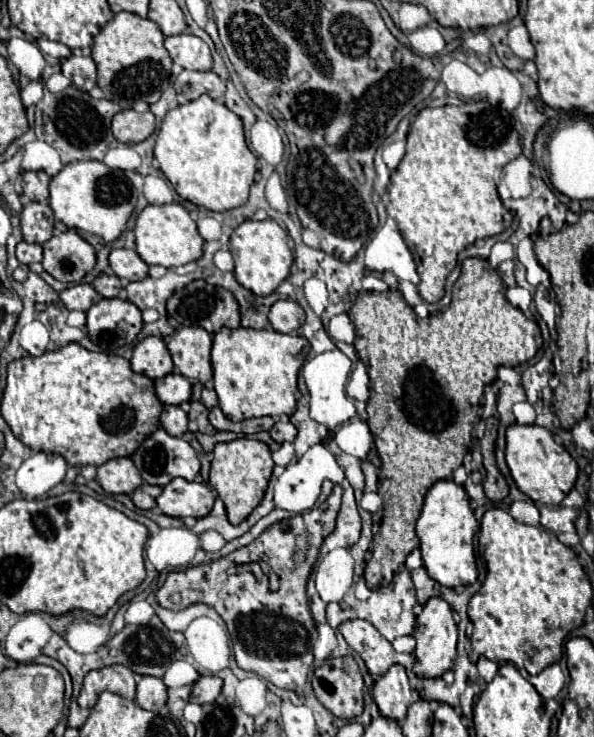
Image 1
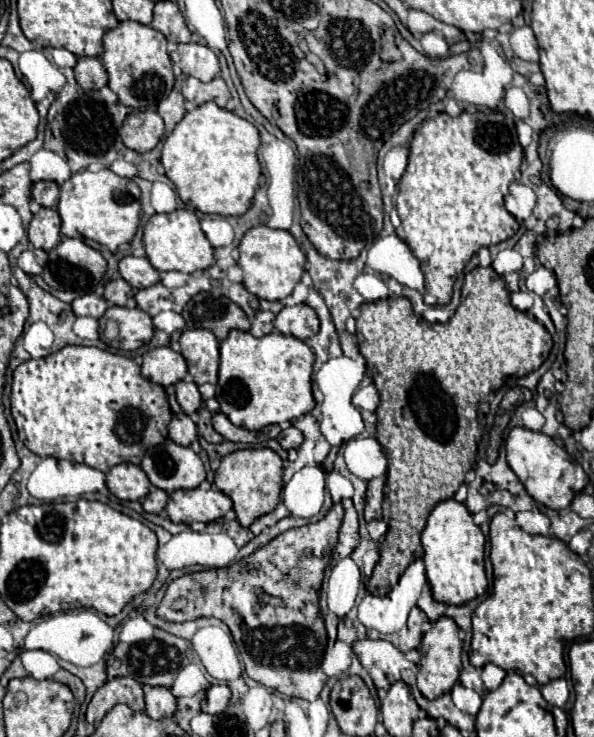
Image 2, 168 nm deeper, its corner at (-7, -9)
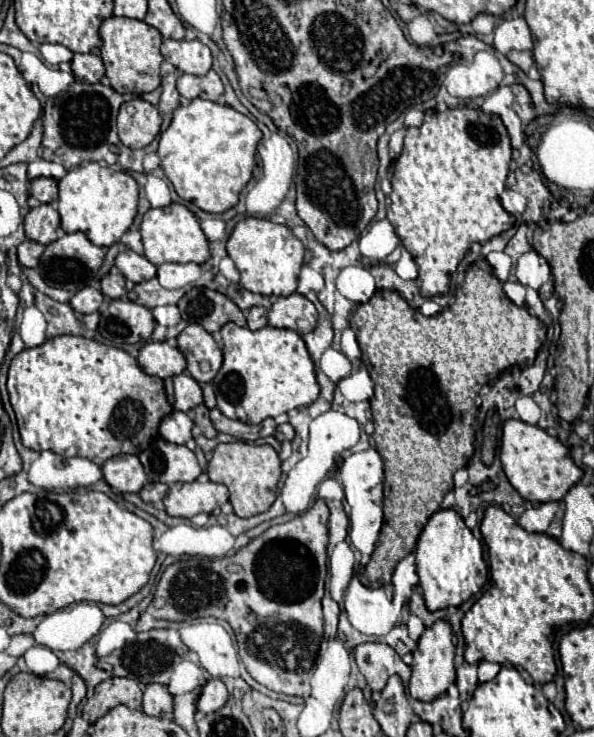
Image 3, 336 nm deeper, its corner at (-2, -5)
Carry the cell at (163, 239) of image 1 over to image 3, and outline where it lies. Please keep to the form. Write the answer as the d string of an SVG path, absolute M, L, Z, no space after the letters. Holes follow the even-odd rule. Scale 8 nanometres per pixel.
M169 204L165 208L151 208L141 220L141 238L145 246L145 256L155 266L165 262L197 262L209 260L209 240L203 234L199 220L183 204Z

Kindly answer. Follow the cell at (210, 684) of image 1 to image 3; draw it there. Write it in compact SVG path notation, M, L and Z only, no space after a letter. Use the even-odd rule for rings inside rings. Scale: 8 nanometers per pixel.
M209 680L203 690L201 690L201 696L197 700L197 710L201 710L203 714L211 714L211 712L217 712L219 708L225 706L229 694L227 694L227 688L221 680Z

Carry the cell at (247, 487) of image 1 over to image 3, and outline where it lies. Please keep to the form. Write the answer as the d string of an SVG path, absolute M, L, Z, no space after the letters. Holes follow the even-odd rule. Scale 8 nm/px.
M233 442L219 444L213 450L213 458L209 460L207 474L213 482L225 484L229 488L229 502L237 516L249 518L259 512L269 510L277 496L277 484L281 478L281 460L277 452L267 444L249 444L249 442Z

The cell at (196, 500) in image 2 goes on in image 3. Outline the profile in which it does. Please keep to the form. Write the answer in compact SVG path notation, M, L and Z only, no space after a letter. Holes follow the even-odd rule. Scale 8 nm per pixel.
M195 480L191 484L175 482L169 486L167 496L163 498L165 510L169 516L193 518L199 512L219 514L221 504L229 500L229 490L223 484Z

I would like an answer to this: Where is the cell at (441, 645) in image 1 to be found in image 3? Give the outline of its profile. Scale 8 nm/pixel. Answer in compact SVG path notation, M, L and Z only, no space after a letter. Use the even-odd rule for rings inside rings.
M439 620L431 628L423 632L417 642L417 650L413 652L413 666L411 666L411 680L409 680L409 694L415 700L431 702L437 696L445 694L447 688L455 682L455 646L453 646L453 632L449 622Z

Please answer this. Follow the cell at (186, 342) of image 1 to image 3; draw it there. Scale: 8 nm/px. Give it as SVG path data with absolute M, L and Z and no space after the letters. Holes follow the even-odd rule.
M189 324L179 336L177 346L187 358L187 372L199 382L211 382L221 368L221 348L201 324Z

